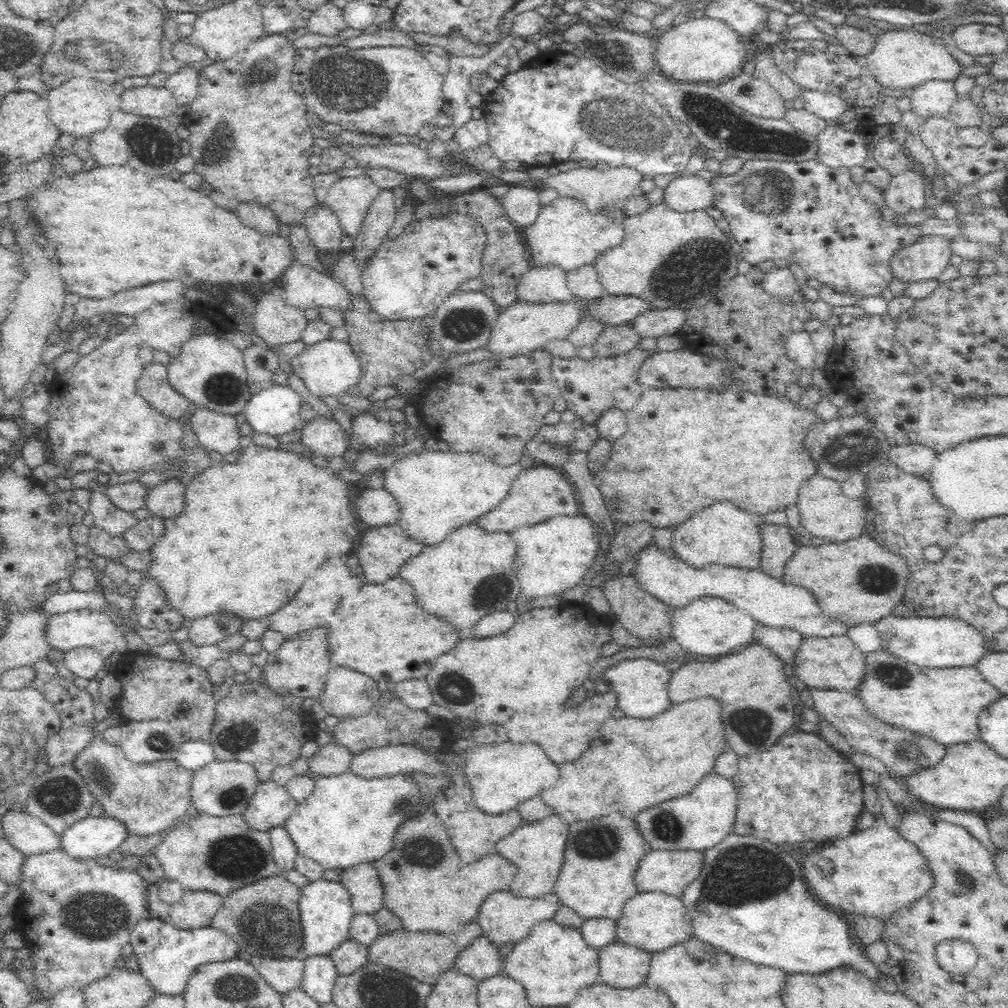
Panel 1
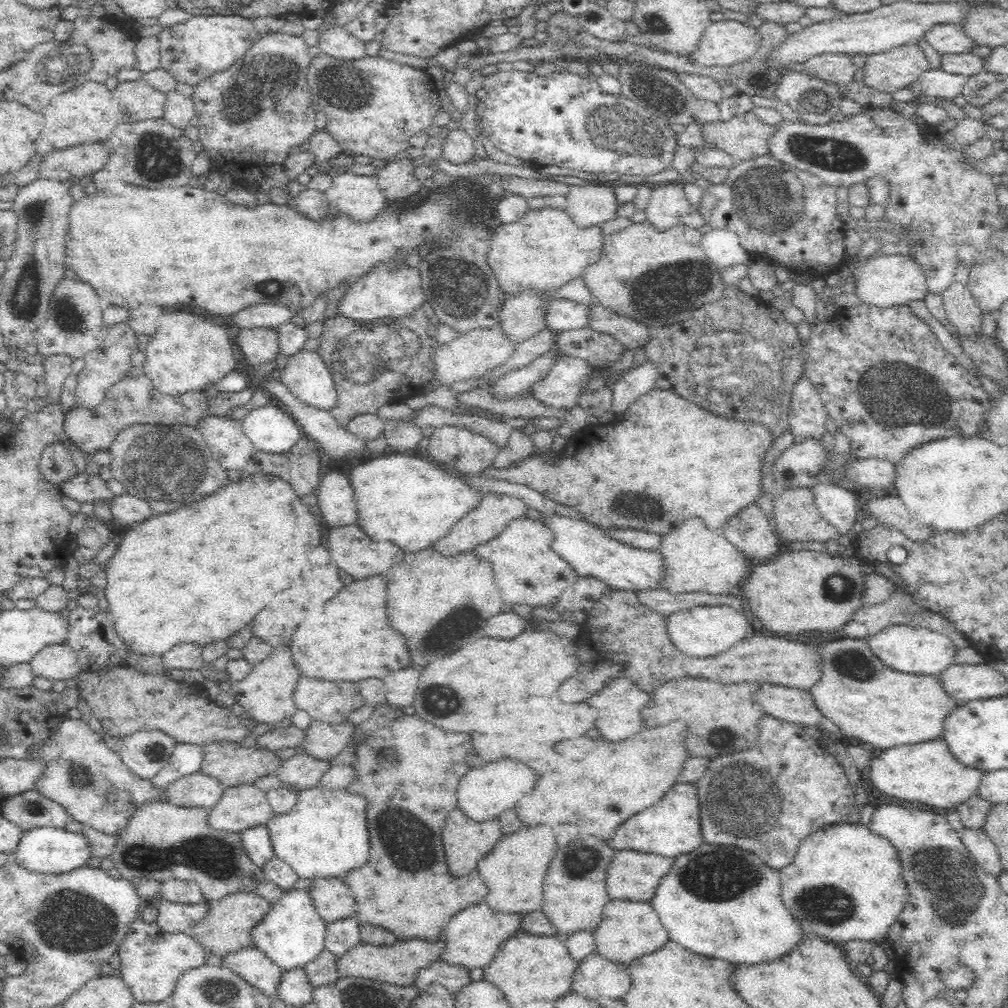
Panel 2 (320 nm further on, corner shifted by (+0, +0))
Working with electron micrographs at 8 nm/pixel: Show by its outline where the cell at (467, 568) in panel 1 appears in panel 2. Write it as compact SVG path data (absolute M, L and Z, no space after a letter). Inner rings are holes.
M434 547L419 552L405 553L404 560L389 568L384 574L388 582L387 610L391 623L404 632L412 648L414 658L420 666L434 662L436 658L484 636L484 624L490 616L500 614L502 596L496 585L495 571L490 559L484 559L475 549L446 556Z

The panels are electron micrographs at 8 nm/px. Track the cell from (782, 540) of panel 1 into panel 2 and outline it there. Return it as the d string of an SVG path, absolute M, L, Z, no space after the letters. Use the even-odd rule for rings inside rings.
M756 503L732 516L720 532L754 563L768 563L780 554L780 540L773 523Z

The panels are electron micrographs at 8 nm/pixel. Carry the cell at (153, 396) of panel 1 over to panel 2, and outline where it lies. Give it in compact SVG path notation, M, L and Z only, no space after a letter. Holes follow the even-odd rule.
M142 372L140 376L126 377L119 380L110 390L107 392L106 398L102 404L92 408L90 410L82 410L81 408L73 408L65 414L65 420L63 422L63 437L67 437L71 440L73 447L81 449L86 453L87 457L90 457L96 452L107 450L114 440L116 433L123 427L138 423L144 424L161 424L161 425L173 425L174 423L183 425L194 425L202 418L208 416L210 407L210 398L205 395L205 391L190 391L178 396L168 396L160 391L156 390L152 379Z

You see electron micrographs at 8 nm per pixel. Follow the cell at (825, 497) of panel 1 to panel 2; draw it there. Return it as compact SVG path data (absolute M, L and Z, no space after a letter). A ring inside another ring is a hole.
M810 487L783 490L774 496L773 510L774 530L786 543L825 543L836 533L836 528L825 520L816 507L815 492Z

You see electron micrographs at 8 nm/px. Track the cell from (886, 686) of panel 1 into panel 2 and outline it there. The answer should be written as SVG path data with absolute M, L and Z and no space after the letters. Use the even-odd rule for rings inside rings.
M836 636L835 640L822 643L822 645L824 674L822 674L822 680L808 691L812 693L812 697L814 697L822 714L840 727L845 742L851 742L852 738L857 738L861 742L870 743L873 747L890 749L936 740L944 736L944 720L962 702L948 693L942 677L925 674L915 675L888 667L874 655L868 643L863 639Z

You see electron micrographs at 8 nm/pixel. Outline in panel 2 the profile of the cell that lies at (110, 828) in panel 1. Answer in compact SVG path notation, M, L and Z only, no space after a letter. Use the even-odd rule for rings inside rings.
M40 827L24 831L20 846L13 854L26 868L62 874L86 866L86 860L92 856L92 845L80 830L72 832L69 828Z

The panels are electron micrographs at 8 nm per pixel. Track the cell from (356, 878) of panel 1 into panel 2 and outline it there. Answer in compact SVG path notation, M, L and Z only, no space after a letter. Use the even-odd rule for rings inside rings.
M342 877L314 879L308 890L316 901L320 916L327 923L358 916L352 887Z

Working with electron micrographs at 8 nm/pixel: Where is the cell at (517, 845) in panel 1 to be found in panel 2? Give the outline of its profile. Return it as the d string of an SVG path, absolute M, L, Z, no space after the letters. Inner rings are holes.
M542 824L528 830L522 828L510 836L504 836L492 848L492 852L482 856L477 864L484 883L488 885L484 902L498 912L529 913L540 909L544 902L544 879L556 848L556 834L550 826Z

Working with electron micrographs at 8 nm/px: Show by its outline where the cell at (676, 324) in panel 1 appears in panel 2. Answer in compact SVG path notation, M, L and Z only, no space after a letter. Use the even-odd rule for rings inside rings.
M590 304L592 329L616 337L625 349L636 350L650 342L650 328L646 324L622 316L602 305Z

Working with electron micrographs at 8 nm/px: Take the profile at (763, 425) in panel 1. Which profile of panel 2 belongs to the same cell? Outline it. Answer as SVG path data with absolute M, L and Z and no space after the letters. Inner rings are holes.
M654 387L637 396L623 417L616 417L602 428L592 426L580 432L580 444L574 454L576 462L568 464L568 448L564 446L560 452L562 462L554 467L541 456L532 456L508 467L487 466L481 474L536 489L545 497L576 507L603 528L632 528L662 536L680 527L684 520L698 516L708 528L719 532L732 516L764 496L762 466L775 438L763 422L718 416L672 391Z

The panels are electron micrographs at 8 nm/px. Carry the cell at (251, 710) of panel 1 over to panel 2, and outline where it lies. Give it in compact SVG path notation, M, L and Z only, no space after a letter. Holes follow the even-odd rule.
M216 741L204 745L203 761L200 770L204 774L212 775L222 783L224 788L239 784L252 784L257 778L277 773L284 760L278 757L276 751L268 750L252 741L235 743L232 741Z

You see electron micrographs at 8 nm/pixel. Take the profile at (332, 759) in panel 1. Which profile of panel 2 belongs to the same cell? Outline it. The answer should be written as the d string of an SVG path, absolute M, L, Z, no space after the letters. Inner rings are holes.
M299 753L284 760L277 774L284 787L300 792L317 786L330 767L329 760Z

